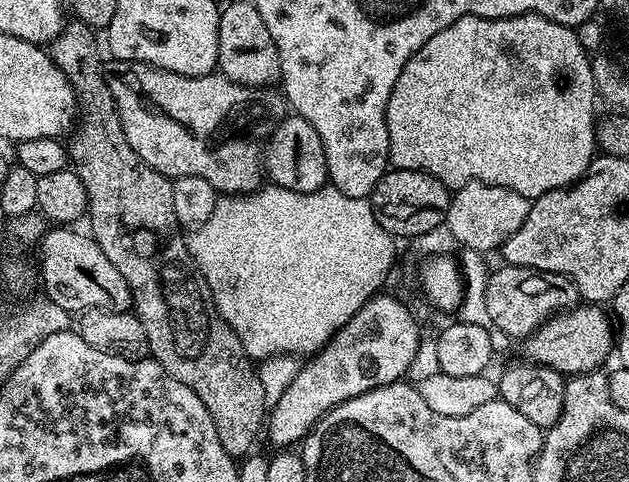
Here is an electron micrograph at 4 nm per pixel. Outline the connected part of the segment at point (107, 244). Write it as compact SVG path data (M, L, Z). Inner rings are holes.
M73 19L66 24L60 35L51 42L53 61L59 67L59 71L63 71L63 75L67 75L67 79L73 88L73 94L77 97L77 104L81 112L79 120L75 125L75 132L72 134L72 137L74 136L73 146L71 144L68 146L67 153L71 158L72 168L79 175L79 179L83 179L83 187L87 191L87 199L89 200L87 217L89 216L89 225L93 228L91 230L93 242L101 248L103 255L107 255L107 259L111 259L111 263L115 263L115 267L119 270L119 275L123 275L123 279L127 281L127 287L133 296L132 312L137 314L139 323L143 323L143 331L147 331L149 357L160 363L163 371L167 371L167 375L179 379L179 383L187 383L187 387L191 387L191 391L195 391L195 395L199 395L199 399L203 399L203 407L207 407L207 411L215 423L215 431L219 431L219 443L223 443L223 451L227 451L227 455L231 458L244 459L254 452L253 444L257 441L257 435L259 433L260 435L262 434L263 424L267 419L265 392L257 375L255 362L253 358L247 355L247 351L243 351L243 343L239 343L233 328L217 313L217 308L213 306L211 291L207 287L205 280L201 278L201 272L197 270L192 257L189 255L186 234L175 219L173 181L168 177L164 177L159 171L152 169L147 163L143 163L143 159L139 159L139 155L135 155L131 143L127 143L127 135L123 131L123 123L119 119L119 111L115 107L115 99L111 95L111 87L107 87L107 79L103 72L103 61L101 65L101 57L97 54L97 41L93 37L96 37L94 30L81 21Z

